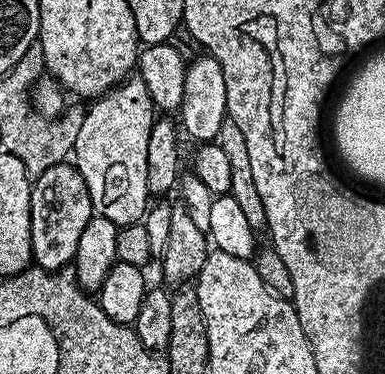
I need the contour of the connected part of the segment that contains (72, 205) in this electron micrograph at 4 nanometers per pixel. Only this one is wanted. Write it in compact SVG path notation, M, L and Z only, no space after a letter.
M63 163L48 167L30 187L30 234L32 235L32 261L39 269L62 271L71 264L76 255L76 247L80 247L80 235L84 227L88 227L94 208L88 195L88 187L84 183L84 175L75 169L73 164Z

